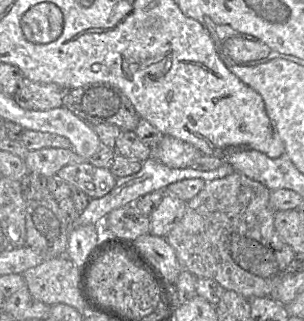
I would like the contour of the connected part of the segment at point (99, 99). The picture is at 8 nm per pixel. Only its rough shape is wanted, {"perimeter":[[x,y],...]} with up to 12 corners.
{"perimeter":[[105,83],[67,90],[63,106],[91,126],[134,131],[130,100]]}

